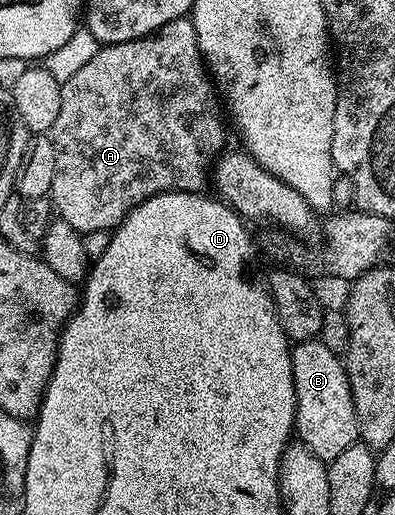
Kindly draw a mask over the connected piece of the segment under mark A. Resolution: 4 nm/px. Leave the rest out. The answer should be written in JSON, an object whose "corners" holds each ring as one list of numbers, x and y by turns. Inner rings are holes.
{"corners":[[185,16,178,20,170,20,170,24,166,24,161,30,156,31,155,34,149,34,146,38,135,38,113,46,101,45,93,58,86,60,86,64,82,64,82,68,78,68,78,72,74,72,70,80,62,83,60,91,62,92,62,108,58,108,58,120,54,120,50,131,54,144,54,184,50,201,59,221,70,224,80,231,81,235,99,230,109,232,115,230,132,209,150,196,170,192,198,194,205,189,204,185,206,187,209,185,210,171,225,149,224,122,226,126,226,118,222,113,222,102,218,97,217,87,201,59,198,36,194,32,191,17]]}

